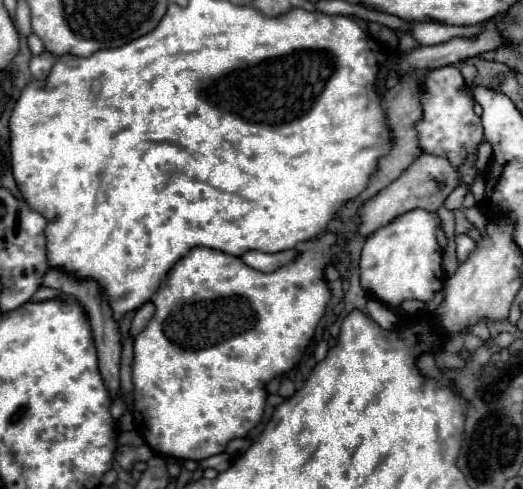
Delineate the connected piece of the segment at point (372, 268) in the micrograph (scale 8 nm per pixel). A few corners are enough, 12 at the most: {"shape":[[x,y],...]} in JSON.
{"shape":[[415,209],[373,233],[361,287],[389,309],[443,287],[439,217]]}

